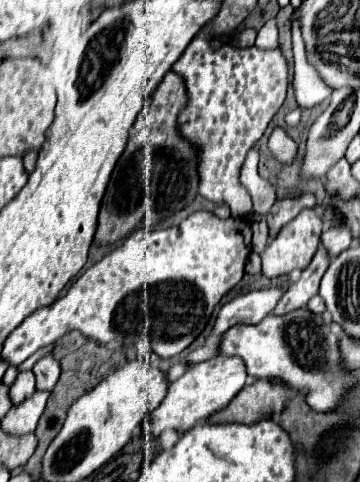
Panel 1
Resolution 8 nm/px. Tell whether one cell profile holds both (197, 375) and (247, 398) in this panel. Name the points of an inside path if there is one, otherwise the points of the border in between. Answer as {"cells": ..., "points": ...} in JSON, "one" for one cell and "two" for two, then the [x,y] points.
{"cells":"two","points":[[208,421],[212,414],[219,412],[222,408],[226,408],[238,395],[238,392],[249,383]]}

